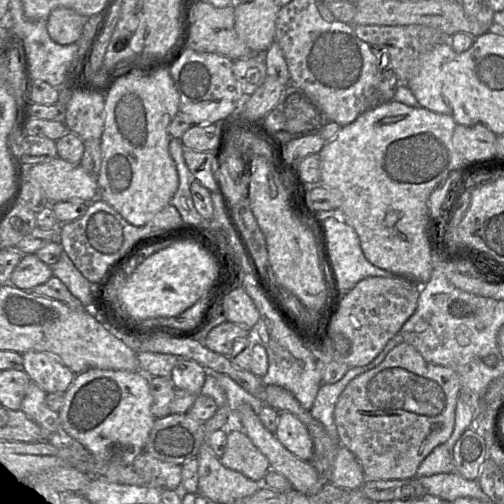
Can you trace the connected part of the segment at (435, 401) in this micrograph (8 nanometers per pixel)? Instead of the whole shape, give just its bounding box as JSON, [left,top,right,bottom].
[334,343,461,480]

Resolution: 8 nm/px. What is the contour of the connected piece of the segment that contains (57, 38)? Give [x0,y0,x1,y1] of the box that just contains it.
[46,7,87,45]

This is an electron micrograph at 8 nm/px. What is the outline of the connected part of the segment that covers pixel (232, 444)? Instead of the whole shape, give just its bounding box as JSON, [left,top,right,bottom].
[219,429,270,483]

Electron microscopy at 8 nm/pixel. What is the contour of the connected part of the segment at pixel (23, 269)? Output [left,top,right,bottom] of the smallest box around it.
[11,254,53,290]

